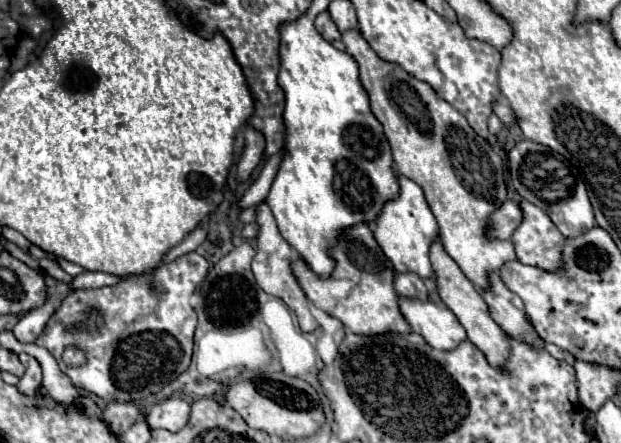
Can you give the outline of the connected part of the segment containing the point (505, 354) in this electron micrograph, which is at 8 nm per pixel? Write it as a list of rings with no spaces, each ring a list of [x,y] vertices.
[[[440,243],[432,245],[432,267],[436,271],[436,283],[438,283],[438,293],[442,297],[442,301],[448,305],[448,309],[458,317],[458,321],[464,325],[464,329],[468,331],[468,339],[486,355],[488,363],[496,369],[504,369],[508,357],[510,357],[510,345],[508,345],[508,337],[506,333],[496,325],[496,321],[492,319],[486,301],[482,299],[482,295],[476,291],[476,287],[468,281],[468,277],[464,277],[464,273],[460,271],[460,267],[452,261],[452,257],[444,251],[444,247]]]

